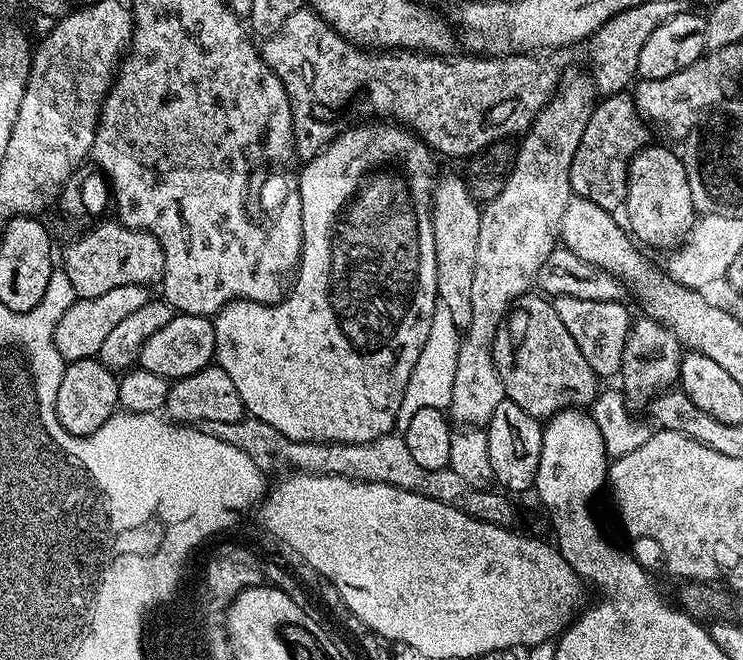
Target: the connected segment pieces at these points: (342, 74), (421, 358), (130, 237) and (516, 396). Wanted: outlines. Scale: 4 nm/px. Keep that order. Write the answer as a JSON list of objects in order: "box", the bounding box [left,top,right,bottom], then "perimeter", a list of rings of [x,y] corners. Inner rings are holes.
[{"box":[262,6,562,162],"perimeter":[[[307,6],[299,8],[294,14],[290,14],[290,18],[286,18],[286,22],[282,25],[282,30],[278,30],[274,35],[267,37],[263,41],[263,44],[262,55],[264,64],[270,66],[270,70],[274,70],[274,74],[280,79],[288,95],[290,110],[292,111],[294,152],[297,157],[301,156],[301,161],[304,162],[311,160],[313,156],[319,154],[319,152],[327,148],[336,139],[342,128],[340,115],[351,104],[353,110],[360,115],[360,118],[391,118],[393,121],[399,122],[405,129],[415,132],[432,149],[433,153],[439,154],[441,157],[444,155],[471,158],[477,152],[482,151],[482,149],[490,148],[493,144],[508,138],[511,132],[517,132],[517,134],[527,132],[531,128],[532,123],[536,121],[537,114],[552,101],[552,96],[556,93],[557,88],[560,87],[562,79],[559,62],[556,60],[547,60],[544,57],[547,55],[544,54],[472,54],[476,56],[456,56],[457,54],[452,54],[447,56],[444,54],[429,54],[427,52],[409,52],[407,50],[369,50],[367,48],[361,48],[359,44],[351,44],[346,37],[335,32],[318,13],[312,11]]]},{"box":[396,303,462,430],"perimeter":[[[437,303],[434,318],[430,322],[430,334],[426,337],[426,346],[422,346],[422,354],[418,354],[418,362],[414,362],[414,370],[410,374],[410,382],[402,394],[402,406],[398,410],[396,428],[403,430],[410,426],[414,414],[427,408],[451,409],[454,392],[454,373],[458,370],[458,350],[462,332],[454,326],[454,317],[444,304]]]},{"box":[62,219,164,299],"perimeter":[[[115,219],[107,220],[93,223],[96,225],[64,252],[62,271],[70,278],[70,286],[74,286],[79,299],[98,298],[110,290],[118,290],[118,286],[152,286],[155,280],[157,283],[164,279],[164,255],[158,238],[127,228]]]},{"box":[492,291,598,422],"perimeter":[[[539,291],[525,292],[512,305],[496,331],[492,353],[506,399],[522,406],[535,420],[544,422],[566,408],[591,405],[598,393],[596,371],[578,350],[578,342],[570,338],[552,300]]]}]

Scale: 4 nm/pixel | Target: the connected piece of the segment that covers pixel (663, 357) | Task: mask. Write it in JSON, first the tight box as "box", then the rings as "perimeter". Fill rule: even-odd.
{"box":[618,315,682,405],"perimeter":[[[641,315],[640,320],[633,319],[628,326],[626,346],[622,350],[622,366],[618,373],[619,387],[627,397],[629,405],[651,405],[661,390],[668,390],[680,379],[680,357],[682,349],[678,338],[649,316]]]}

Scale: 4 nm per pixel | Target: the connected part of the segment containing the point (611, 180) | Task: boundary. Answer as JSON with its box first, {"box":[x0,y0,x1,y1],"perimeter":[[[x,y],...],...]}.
{"box":[570,95,649,213],"perimeter":[[[605,95],[592,109],[590,122],[586,122],[586,130],[582,130],[582,142],[578,142],[578,150],[574,150],[574,158],[570,162],[570,186],[573,193],[594,202],[594,206],[602,206],[606,211],[615,213],[627,197],[628,167],[631,160],[637,151],[649,143],[648,129],[649,125],[640,115],[631,95]]]}

